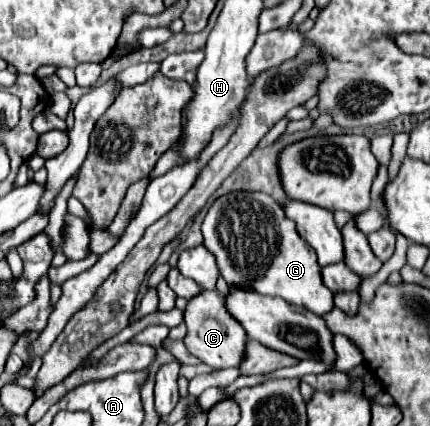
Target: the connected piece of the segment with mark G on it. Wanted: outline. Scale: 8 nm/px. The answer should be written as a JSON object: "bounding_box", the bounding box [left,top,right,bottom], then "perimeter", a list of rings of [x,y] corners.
{"bounding_box":[202,191,334,315],"perimeter":[[[236,191],[220,197],[208,211],[204,223],[202,223],[202,235],[204,235],[204,247],[216,257],[220,275],[228,281],[230,287],[244,287],[250,291],[256,291],[260,295],[270,297],[282,297],[284,301],[292,305],[300,305],[316,315],[326,315],[334,303],[334,293],[324,287],[324,281],[320,279],[320,265],[316,261],[316,251],[296,235],[294,223],[284,215],[284,209],[266,193],[248,193],[248,191]]]}

